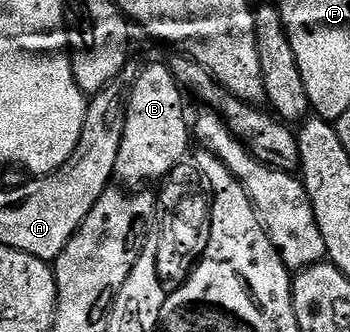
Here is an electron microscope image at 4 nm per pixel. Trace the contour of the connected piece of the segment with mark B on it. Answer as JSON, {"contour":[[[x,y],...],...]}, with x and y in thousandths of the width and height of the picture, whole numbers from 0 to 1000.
{"contour":[[[466,190],[466,196],[409,196],[397,211],[391,238],[380,250],[374,265],[374,283],[363,301],[363,343],[357,346],[357,407],[346,407],[346,455],[334,455],[334,491],[329,494],[329,533],[337,536],[354,560],[363,563],[409,563],[417,545],[454,545],[463,548],[503,503],[509,503],[523,482],[537,470],[540,452],[549,446],[543,437],[551,437],[551,401],[540,386],[540,352],[534,364],[534,328],[523,319],[523,292],[529,295],[526,271],[511,265],[506,238],[494,226],[486,193]]]}

